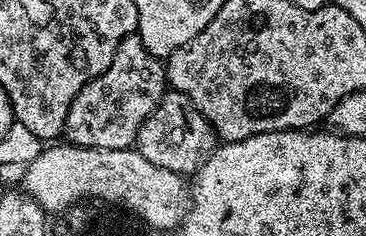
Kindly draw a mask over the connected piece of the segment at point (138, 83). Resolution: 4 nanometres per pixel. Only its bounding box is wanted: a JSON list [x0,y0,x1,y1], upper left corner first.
[66,34,168,149]

